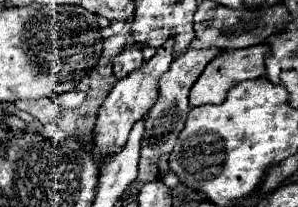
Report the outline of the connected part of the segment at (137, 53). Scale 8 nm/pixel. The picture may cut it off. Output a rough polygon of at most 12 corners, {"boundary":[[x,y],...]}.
{"boundary":[[128,45],[114,57],[114,73],[120,79],[144,63],[142,47]]}

